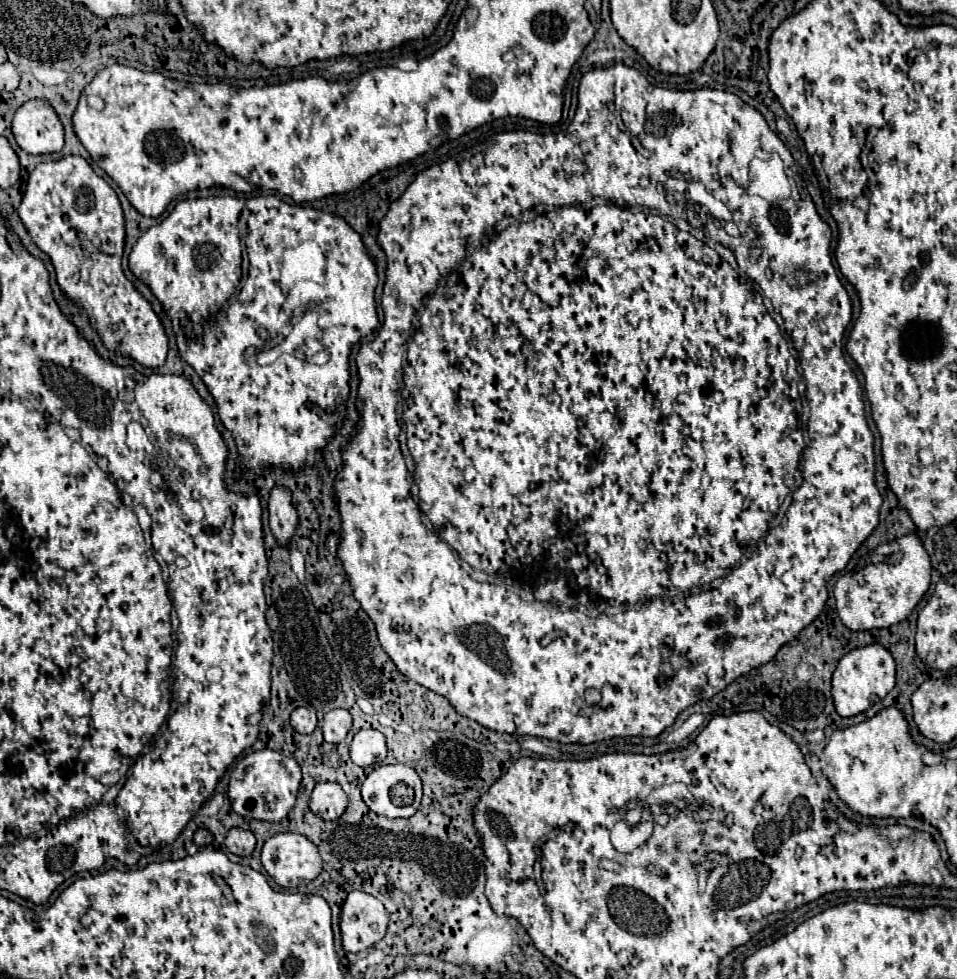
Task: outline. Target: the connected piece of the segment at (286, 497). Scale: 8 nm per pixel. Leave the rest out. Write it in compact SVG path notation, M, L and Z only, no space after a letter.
M274 488L268 502L270 510L270 530L278 546L288 546L298 526L298 514L292 506L290 492L286 488Z

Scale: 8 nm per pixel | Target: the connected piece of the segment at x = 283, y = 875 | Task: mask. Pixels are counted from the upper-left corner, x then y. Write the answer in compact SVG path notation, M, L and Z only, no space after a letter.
M274 834L262 846L262 866L282 888L298 888L322 872L318 848L302 834Z

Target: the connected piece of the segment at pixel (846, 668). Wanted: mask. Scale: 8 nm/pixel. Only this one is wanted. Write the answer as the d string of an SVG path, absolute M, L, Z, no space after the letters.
M870 644L844 654L836 664L836 670L832 676L832 700L834 700L836 712L848 718L868 710L870 698L872 696L884 698L894 688L894 680L896 680L896 664L892 654L884 646Z

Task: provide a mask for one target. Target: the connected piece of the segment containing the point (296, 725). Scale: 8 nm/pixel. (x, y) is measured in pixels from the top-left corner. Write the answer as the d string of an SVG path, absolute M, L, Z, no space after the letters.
M296 708L292 712L292 728L300 734L312 734L316 728L316 710L314 708Z

